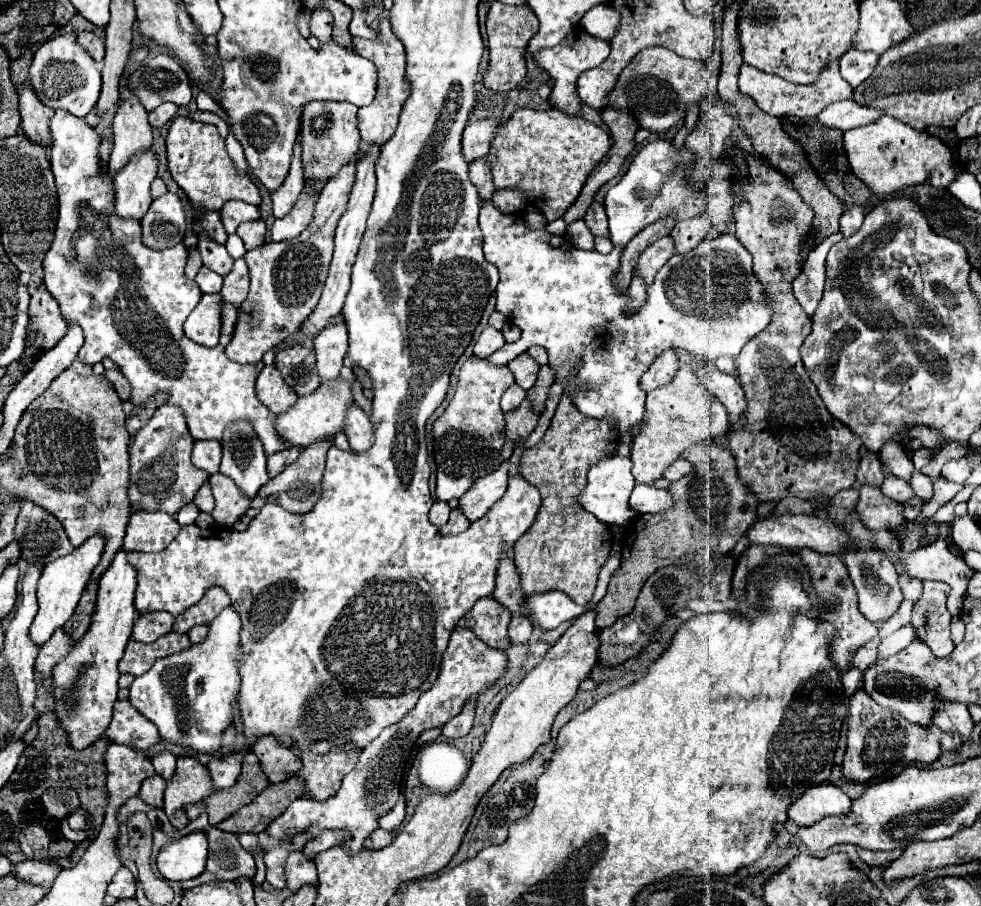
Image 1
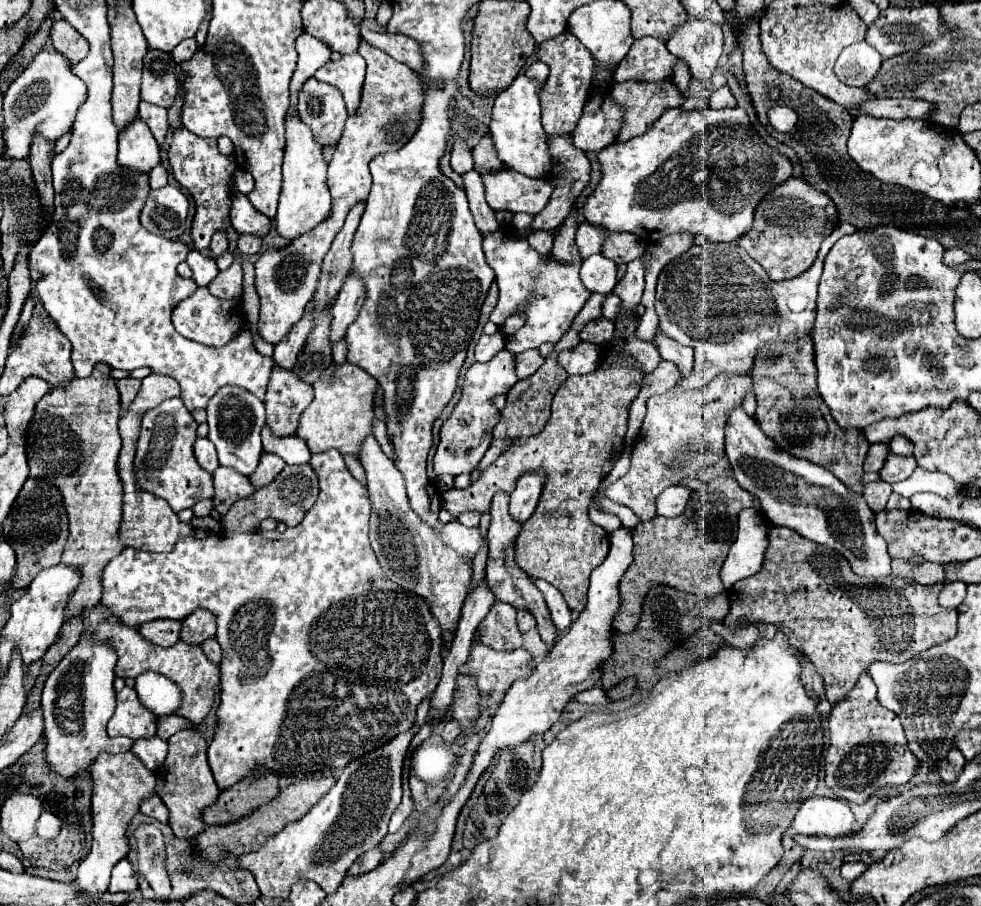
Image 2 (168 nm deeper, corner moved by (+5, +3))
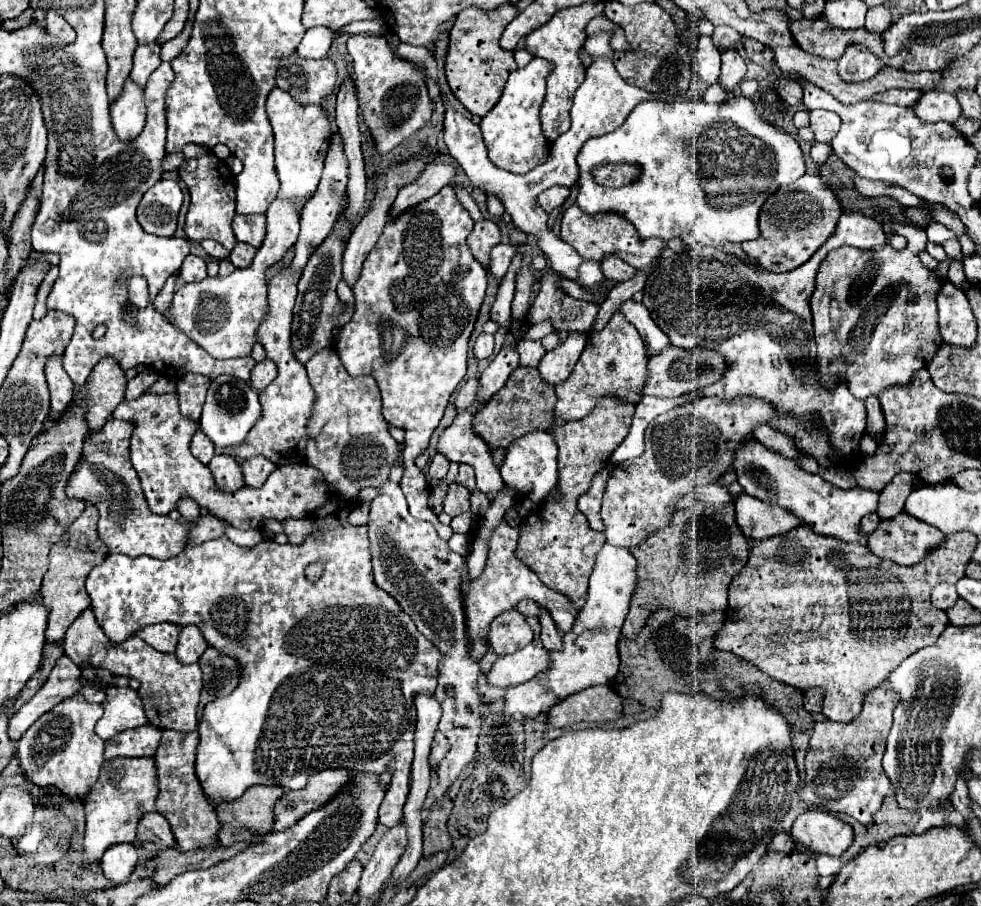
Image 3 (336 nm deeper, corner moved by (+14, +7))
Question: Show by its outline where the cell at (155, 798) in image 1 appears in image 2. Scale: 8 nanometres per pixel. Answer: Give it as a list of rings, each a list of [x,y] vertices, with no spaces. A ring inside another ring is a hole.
[[[153,795],[153,797],[149,797],[147,801],[143,801],[141,813],[149,815],[149,817],[155,817],[155,819],[161,821],[161,823],[169,823],[169,811],[167,811],[167,807],[163,805],[163,801],[159,799],[159,795]]]

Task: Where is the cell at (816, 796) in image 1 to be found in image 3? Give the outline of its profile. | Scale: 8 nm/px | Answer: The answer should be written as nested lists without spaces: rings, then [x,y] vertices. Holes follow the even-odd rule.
[[[806,809],[790,829],[800,845],[808,845],[814,853],[840,857],[852,843],[852,825],[822,809]]]

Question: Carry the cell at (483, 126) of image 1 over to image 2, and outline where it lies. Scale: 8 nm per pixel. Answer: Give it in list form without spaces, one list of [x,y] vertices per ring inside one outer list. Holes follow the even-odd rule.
[[[455,141],[453,153],[451,153],[451,169],[459,175],[465,175],[467,171],[473,169],[473,157],[471,149],[467,147],[465,141]]]

